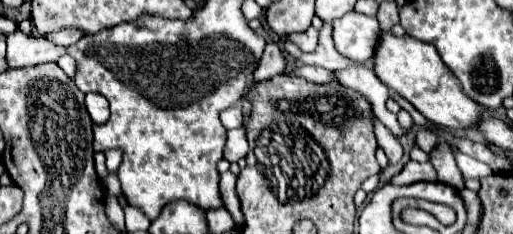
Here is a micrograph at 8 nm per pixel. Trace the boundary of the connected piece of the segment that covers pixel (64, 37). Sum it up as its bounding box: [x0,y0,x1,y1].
[46,30,84,46]

